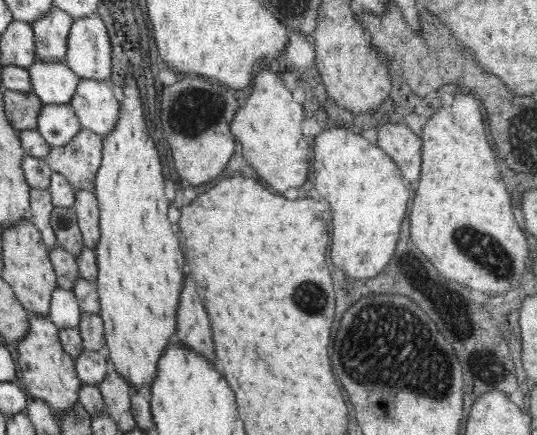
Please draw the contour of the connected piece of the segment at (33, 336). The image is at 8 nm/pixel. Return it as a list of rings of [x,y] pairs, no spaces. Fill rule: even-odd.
[[[29,312],[28,332],[17,342],[18,364],[23,378],[21,385],[34,398],[48,403],[56,418],[79,402],[78,391],[82,384],[75,361],[61,346],[58,334],[59,328],[49,316]]]

